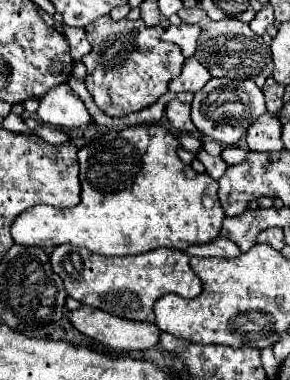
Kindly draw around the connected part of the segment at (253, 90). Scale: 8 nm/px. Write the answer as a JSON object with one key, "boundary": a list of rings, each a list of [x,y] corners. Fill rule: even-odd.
{"boundary":[[[211,78],[193,98],[191,102],[191,120],[195,128],[219,142],[221,146],[235,146],[243,136],[245,130],[265,114],[265,100],[261,88],[251,80],[231,80],[231,78]]]}

